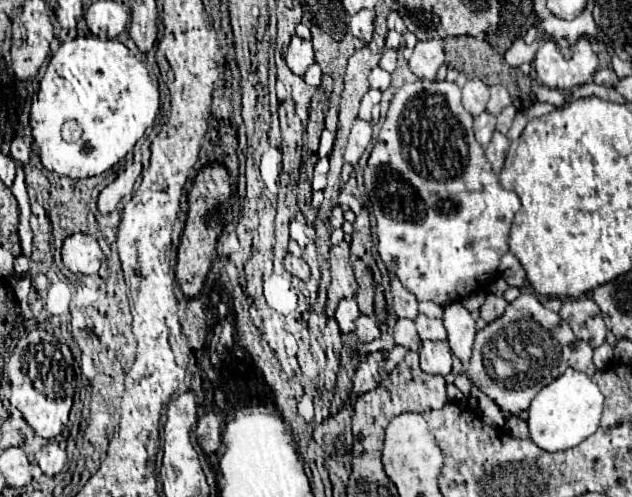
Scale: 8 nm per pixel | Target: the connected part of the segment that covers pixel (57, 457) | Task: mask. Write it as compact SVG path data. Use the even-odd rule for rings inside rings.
M48 442L36 454L36 464L42 468L42 472L46 476L56 476L58 472L62 472L62 468L66 464L66 450L62 450L58 446L58 442Z

